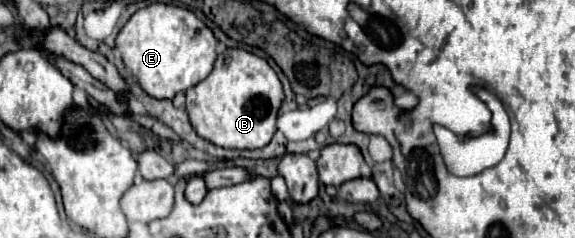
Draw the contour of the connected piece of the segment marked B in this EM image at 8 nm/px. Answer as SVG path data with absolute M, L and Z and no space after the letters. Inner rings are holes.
M228 49L226 53L218 55L212 73L186 91L186 111L198 137L226 149L260 149L270 143L276 131L276 115L282 99L282 83L266 59L256 57L244 49ZM224 57L232 57L228 65L224 65Z

